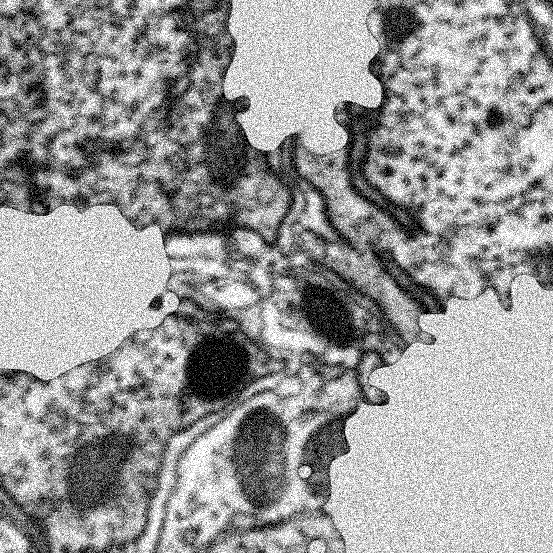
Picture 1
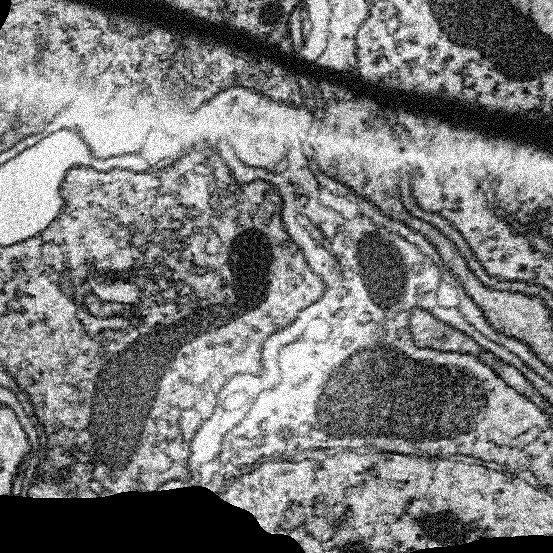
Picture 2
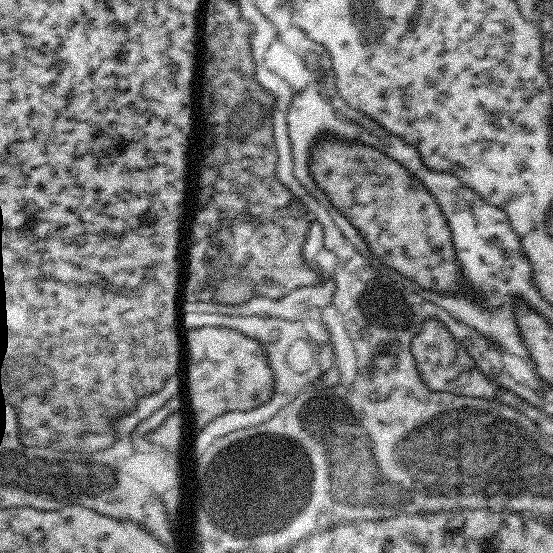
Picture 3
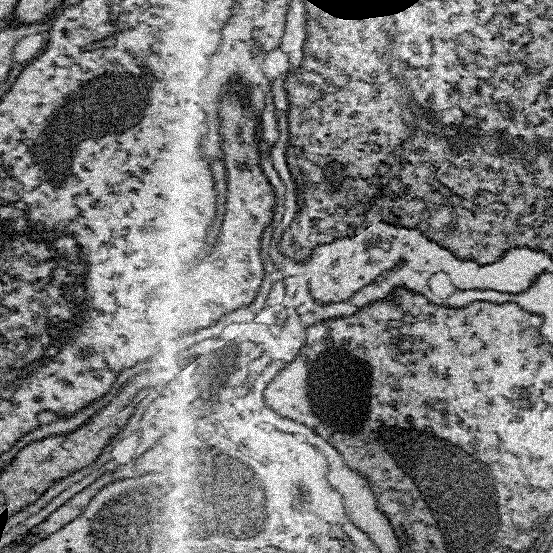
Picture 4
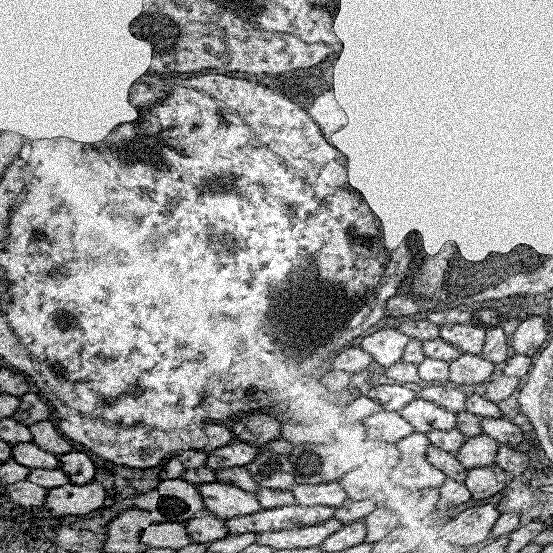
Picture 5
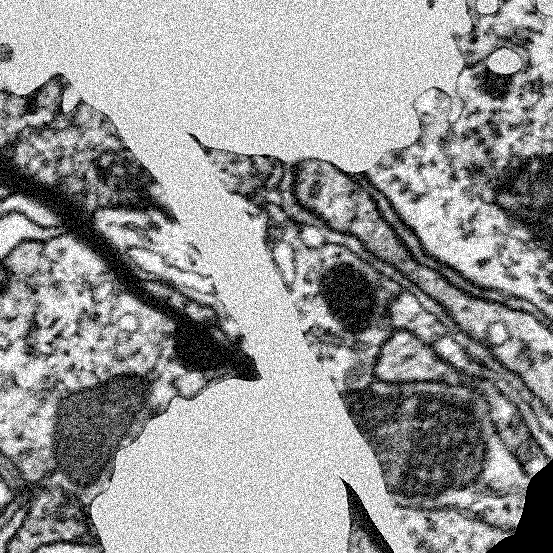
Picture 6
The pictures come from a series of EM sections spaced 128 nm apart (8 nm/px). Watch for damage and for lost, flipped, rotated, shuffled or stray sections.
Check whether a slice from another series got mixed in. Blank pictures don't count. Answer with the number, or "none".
5

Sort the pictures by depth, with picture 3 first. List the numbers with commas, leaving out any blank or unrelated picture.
3, 1, 6, 4, 2

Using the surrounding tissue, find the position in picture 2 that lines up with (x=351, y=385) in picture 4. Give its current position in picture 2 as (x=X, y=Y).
(x=241, y=267)

